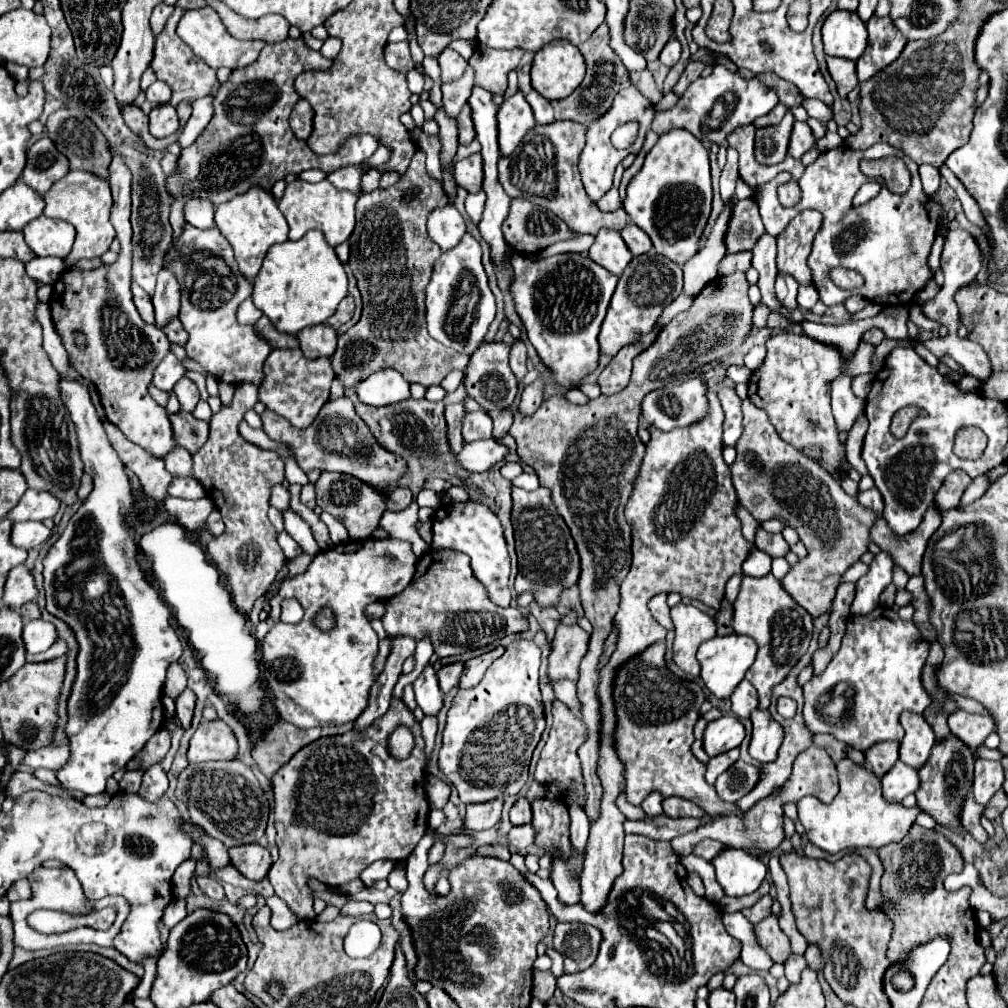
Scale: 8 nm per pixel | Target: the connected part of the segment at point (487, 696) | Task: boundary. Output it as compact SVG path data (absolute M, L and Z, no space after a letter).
M518 640L506 648L506 652L486 670L484 678L470 692L458 692L442 732L442 748L438 754L438 768L442 776L458 790L464 804L490 802L500 796L518 796L528 780L528 764L536 744L546 726L544 704L538 686L540 648L530 640Z

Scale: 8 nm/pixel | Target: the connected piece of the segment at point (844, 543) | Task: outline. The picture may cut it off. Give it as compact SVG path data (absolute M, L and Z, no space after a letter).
M750 400L742 402L742 412L744 432L736 444L738 456L730 466L736 496L754 520L764 522L778 518L798 532L802 544L808 548L808 556L792 566L780 582L794 602L816 618L832 606L840 576L866 552L870 542L868 530L876 520L876 514L862 508L856 498L848 496L838 480L814 460L782 442L768 416Z

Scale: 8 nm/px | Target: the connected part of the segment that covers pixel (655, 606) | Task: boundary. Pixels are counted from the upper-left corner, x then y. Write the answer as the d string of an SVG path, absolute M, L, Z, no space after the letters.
M658 594L648 602L648 608L658 624L662 624L666 630L674 630L672 620L670 620L670 608L666 604L666 594Z

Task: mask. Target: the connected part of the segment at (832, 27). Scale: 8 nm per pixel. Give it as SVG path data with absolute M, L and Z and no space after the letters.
M834 10L822 24L822 42L828 56L858 60L868 44L868 32L856 12Z

